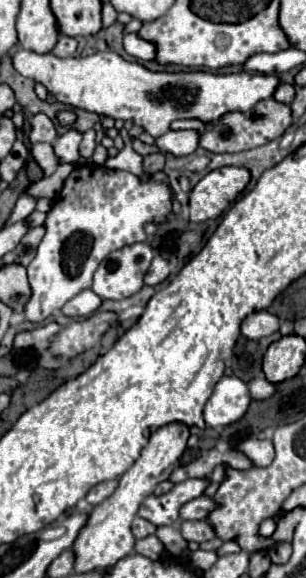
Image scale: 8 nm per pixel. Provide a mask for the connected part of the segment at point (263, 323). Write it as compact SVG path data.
M257 311L257 313L251 313L247 319L243 319L241 323L241 333L247 337L247 339L261 339L261 337L267 337L271 333L275 333L279 329L279 319L275 315L271 315L269 311Z

